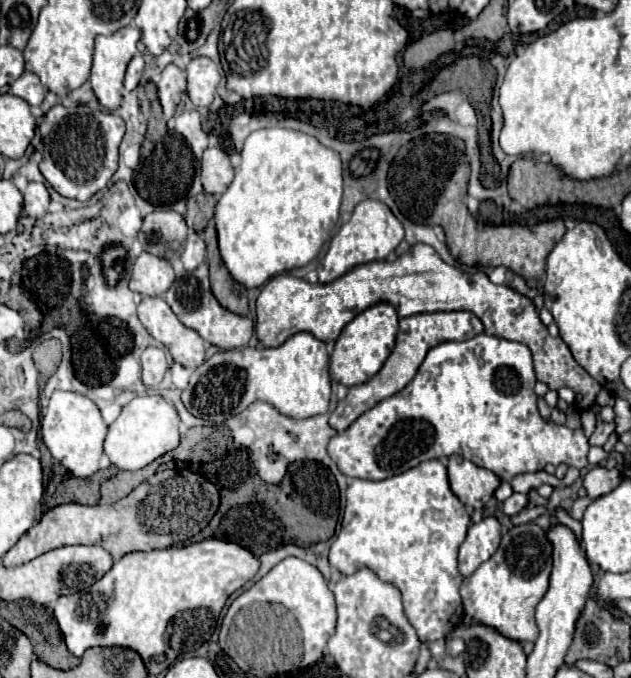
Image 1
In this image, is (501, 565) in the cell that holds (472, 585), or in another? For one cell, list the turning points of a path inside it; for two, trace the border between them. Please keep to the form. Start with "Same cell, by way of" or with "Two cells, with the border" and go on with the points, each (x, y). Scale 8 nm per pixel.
Same cell, by way of (481, 577), (494, 582)

